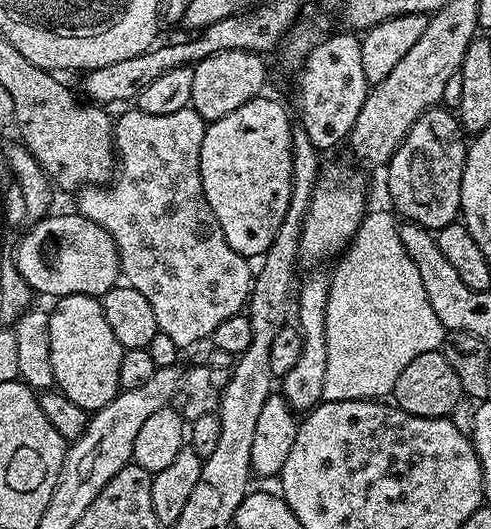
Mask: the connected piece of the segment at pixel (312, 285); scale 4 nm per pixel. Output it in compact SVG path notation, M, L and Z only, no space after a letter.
M313 273L302 280L295 297L295 325L303 338L299 359L285 377L280 378L279 392L295 411L308 411L323 400L323 378L327 375L327 343L325 342L325 316L329 298L329 277Z

